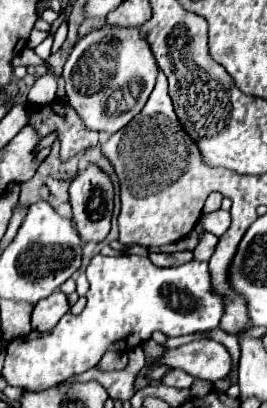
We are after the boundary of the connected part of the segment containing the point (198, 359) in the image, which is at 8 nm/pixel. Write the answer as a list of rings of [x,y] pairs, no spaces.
[[[211,339],[193,341],[189,345],[169,349],[161,357],[161,363],[183,369],[195,379],[209,379],[212,383],[227,377],[232,368],[232,360],[227,349]]]

